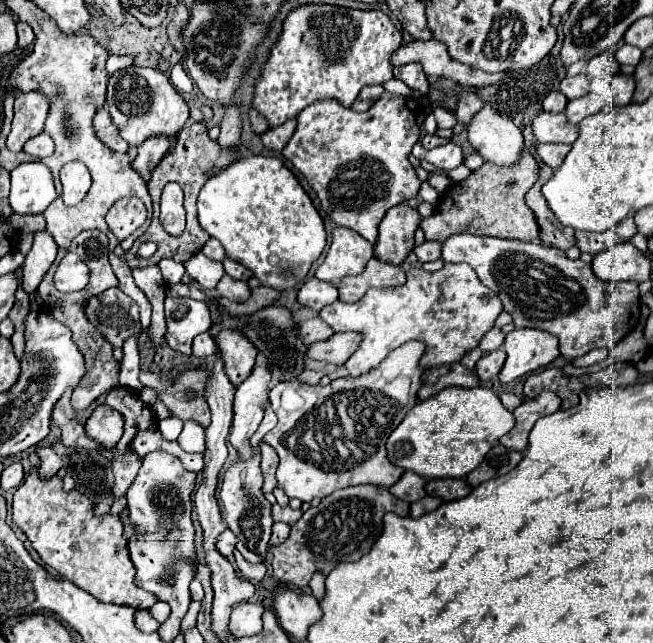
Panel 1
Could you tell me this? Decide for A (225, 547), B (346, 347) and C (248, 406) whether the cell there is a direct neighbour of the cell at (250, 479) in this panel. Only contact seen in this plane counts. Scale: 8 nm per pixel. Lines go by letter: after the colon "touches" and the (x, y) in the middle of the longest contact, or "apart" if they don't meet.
A: touches (235, 537)
B: apart
C: touches (248, 459)

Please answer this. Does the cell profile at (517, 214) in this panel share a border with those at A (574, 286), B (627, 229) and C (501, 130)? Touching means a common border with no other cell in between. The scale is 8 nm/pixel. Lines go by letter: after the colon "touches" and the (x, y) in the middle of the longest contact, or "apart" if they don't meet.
A: touches (492, 236)
B: apart
C: touches (504, 165)

